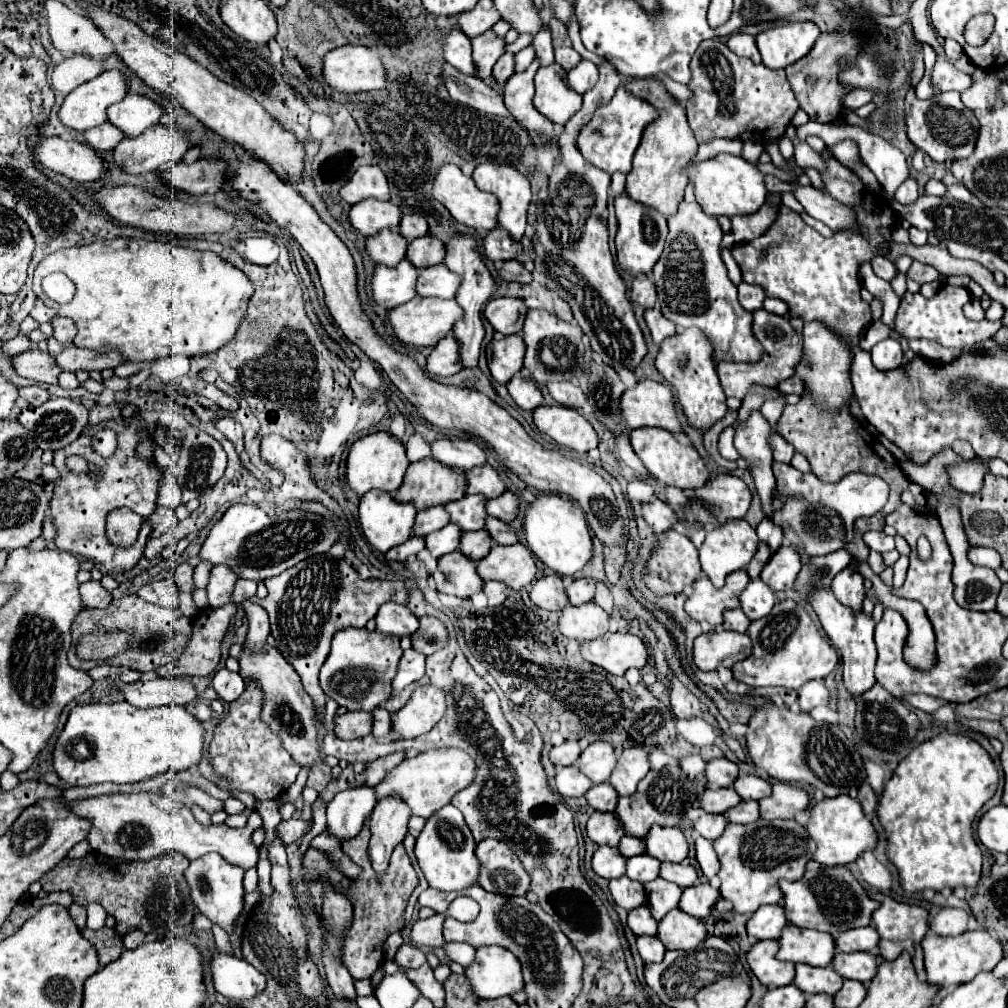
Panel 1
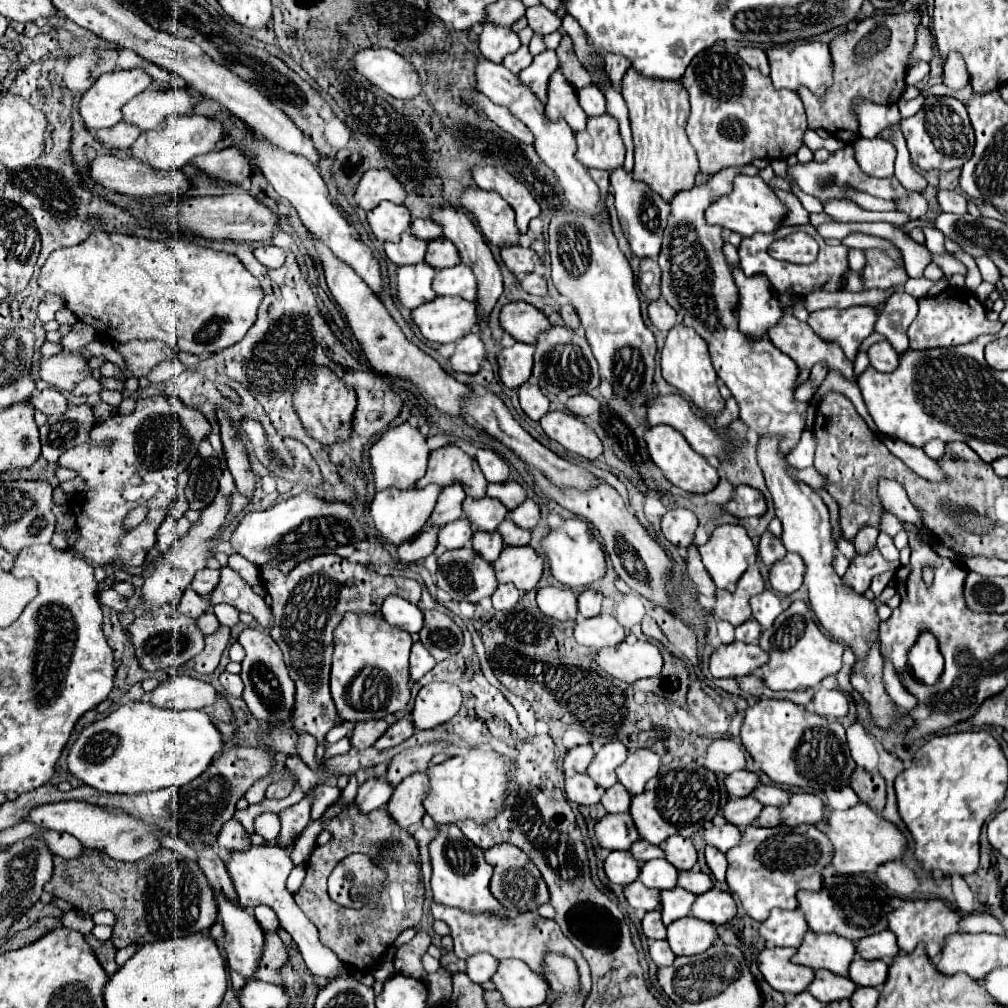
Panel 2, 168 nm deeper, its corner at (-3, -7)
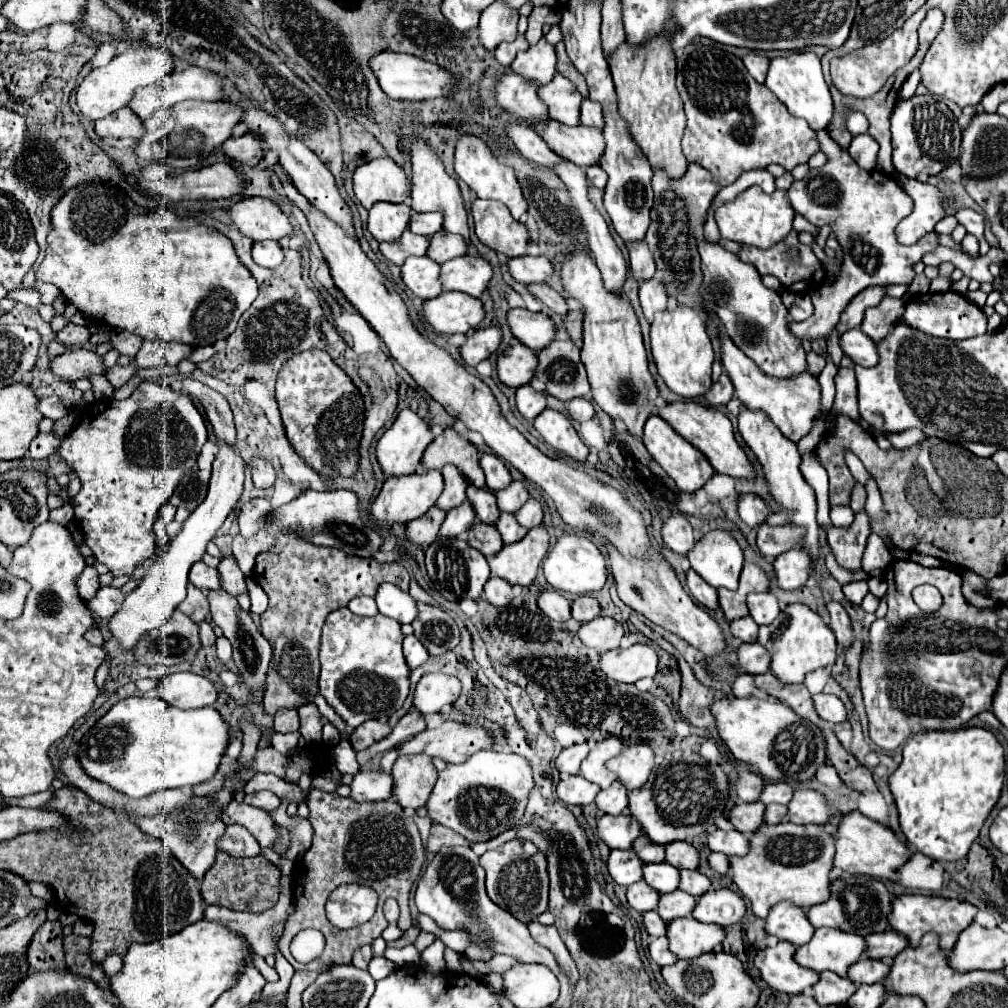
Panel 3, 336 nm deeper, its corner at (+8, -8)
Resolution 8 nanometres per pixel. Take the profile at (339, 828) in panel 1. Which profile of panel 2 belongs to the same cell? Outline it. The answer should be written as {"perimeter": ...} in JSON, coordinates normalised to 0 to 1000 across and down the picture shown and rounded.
{"perimeter":[[[364,772],[358,780],[356,780],[356,788],[352,792],[352,796],[356,798],[358,804],[368,806],[372,802],[378,802],[386,796],[390,788],[390,780],[382,774],[376,772]]]}

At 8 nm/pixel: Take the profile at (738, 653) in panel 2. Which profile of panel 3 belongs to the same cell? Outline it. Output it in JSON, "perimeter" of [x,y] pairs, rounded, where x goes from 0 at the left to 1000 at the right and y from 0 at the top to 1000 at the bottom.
{"perimeter":[[[736,638],[730,646],[730,658],[728,662],[736,664],[738,668],[744,670],[752,670],[752,668],[760,668],[762,660],[764,660],[764,650],[762,646],[754,640],[754,638]]]}

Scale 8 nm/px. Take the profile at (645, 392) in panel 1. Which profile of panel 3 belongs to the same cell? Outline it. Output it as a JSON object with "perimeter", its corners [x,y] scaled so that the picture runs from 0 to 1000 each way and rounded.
{"perimeter":[[[667,398],[661,404],[653,406],[651,412],[657,414],[665,424],[669,424],[683,439],[690,441],[690,445],[696,447],[700,455],[704,455],[704,461],[712,469],[718,469],[724,473],[740,473],[740,475],[748,471],[746,461],[742,459],[736,443],[728,436],[724,416],[714,406],[698,404],[698,402],[692,402],[688,398]]]}

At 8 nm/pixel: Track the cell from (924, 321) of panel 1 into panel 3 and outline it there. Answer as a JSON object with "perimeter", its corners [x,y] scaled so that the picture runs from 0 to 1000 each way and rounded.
{"perimeter":[[[938,289],[938,291],[919,291],[919,293],[907,293],[899,301],[899,311],[895,314],[895,320],[909,328],[917,328],[925,334],[937,334],[937,336],[960,336],[970,334],[978,330],[978,313],[972,305],[968,305],[964,299],[960,299],[956,293]]]}

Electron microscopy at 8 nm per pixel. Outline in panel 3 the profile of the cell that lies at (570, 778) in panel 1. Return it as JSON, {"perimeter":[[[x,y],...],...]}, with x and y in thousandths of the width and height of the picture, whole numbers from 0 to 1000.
{"perimeter":[[[560,769],[554,777],[554,791],[562,799],[583,799],[593,789],[595,781],[581,775],[577,769]]]}

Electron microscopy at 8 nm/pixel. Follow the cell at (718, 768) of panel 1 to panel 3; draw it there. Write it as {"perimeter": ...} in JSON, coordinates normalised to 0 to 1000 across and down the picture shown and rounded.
{"perimeter":[[[736,765],[728,777],[728,783],[730,783],[730,789],[740,795],[740,797],[746,797],[746,795],[752,795],[754,787],[756,787],[756,781],[758,781],[758,775],[754,773],[754,769],[748,769],[744,765]]]}

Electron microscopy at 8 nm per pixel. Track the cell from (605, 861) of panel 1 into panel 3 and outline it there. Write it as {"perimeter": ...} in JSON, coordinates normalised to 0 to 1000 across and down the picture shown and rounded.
{"perimeter":[[[625,842],[625,844],[605,844],[603,848],[603,866],[607,868],[607,872],[613,876],[613,878],[627,878],[631,874],[637,872],[637,854],[631,850],[631,846]]]}

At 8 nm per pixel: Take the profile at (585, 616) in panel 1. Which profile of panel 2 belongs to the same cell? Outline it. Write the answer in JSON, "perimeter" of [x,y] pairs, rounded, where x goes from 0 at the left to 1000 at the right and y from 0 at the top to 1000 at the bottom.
{"perimeter":[[[594,609],[590,613],[572,615],[570,635],[578,641],[596,645],[600,641],[616,639],[620,635],[620,625],[606,609]]]}

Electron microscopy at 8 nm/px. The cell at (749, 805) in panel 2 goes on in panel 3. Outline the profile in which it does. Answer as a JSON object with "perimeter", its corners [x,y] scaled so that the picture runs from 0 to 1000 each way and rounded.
{"perimeter":[[[754,795],[728,799],[722,807],[722,814],[728,818],[728,822],[740,828],[746,828],[758,816],[756,811],[758,811],[758,797]]]}

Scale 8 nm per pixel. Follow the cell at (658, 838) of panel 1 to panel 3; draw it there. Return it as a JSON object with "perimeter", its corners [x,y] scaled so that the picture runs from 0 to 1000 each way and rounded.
{"perimeter":[[[667,834],[661,838],[661,854],[671,862],[690,862],[694,852],[692,844],[687,838],[679,834]]]}

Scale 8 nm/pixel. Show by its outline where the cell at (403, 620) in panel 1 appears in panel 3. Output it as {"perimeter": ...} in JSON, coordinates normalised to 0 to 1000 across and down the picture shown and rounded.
{"perimeter":[[[379,578],[375,582],[375,588],[373,588],[373,600],[375,600],[375,606],[383,612],[389,612],[393,614],[397,620],[401,618],[409,618],[415,610],[415,604],[413,604],[413,596],[397,586],[395,582],[391,582],[389,578]]]}

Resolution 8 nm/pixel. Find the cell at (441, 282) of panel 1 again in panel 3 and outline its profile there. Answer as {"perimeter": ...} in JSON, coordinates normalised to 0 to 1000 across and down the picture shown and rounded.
{"perimeter":[[[458,253],[438,261],[437,281],[440,289],[458,289],[468,295],[476,295],[488,275],[488,265],[478,255]]]}

